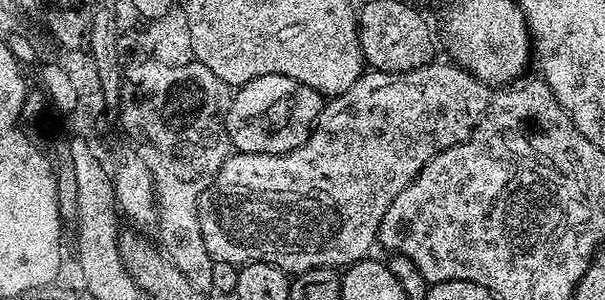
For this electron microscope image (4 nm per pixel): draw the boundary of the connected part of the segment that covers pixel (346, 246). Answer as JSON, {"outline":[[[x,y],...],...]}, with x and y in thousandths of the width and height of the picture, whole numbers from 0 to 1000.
{"outline":[[[714,210],[668,243],[621,243],[618,237],[602,240],[598,257],[577,290],[577,303],[560,310],[545,327],[536,347],[527,407],[521,417],[514,457],[498,490],[491,490],[476,510],[458,517],[438,517],[436,510],[397,510],[383,507],[375,540],[359,570],[355,607],[329,657],[329,727],[332,730],[332,797],[339,797],[339,823],[345,837],[349,867],[354,873],[370,870],[385,877],[392,890],[412,877],[445,877],[451,890],[466,897],[476,917],[502,910],[512,897],[537,897],[542,890],[572,890],[587,870],[598,870],[608,853],[613,827],[621,827],[630,730],[636,703],[643,703],[643,677],[683,610],[683,597],[724,510],[742,490],[759,483],[779,457],[780,437],[798,390],[805,347],[813,330],[815,310],[803,270],[792,270],[774,243],[770,230],[759,227],[750,210],[726,217]]]}

